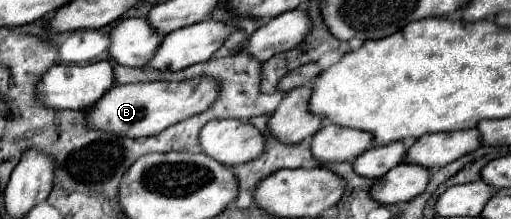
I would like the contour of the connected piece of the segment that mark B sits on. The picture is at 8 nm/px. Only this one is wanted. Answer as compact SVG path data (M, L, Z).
M197 78L187 82L139 82L113 86L103 94L99 102L87 108L87 126L125 138L147 138L163 132L165 128L205 112L217 98L217 84L209 78Z

